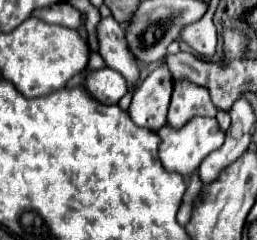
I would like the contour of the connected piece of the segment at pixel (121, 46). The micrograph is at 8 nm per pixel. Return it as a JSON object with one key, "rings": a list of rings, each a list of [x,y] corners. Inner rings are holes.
{"rings":[[[112,16],[100,20],[98,40],[100,40],[100,56],[104,58],[106,66],[120,72],[128,82],[128,90],[134,92],[134,88],[138,84],[140,70],[138,70],[134,54],[128,48],[126,32]]]}

